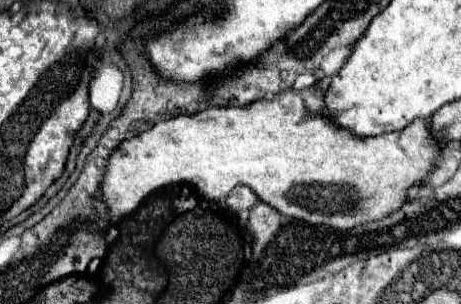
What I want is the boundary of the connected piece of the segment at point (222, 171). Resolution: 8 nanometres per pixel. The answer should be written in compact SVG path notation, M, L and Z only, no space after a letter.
M311 85L311 87L299 89L299 91L297 89L287 89L287 91L281 91L279 95L275 95L271 101L261 99L261 101L249 103L247 107L211 107L211 109L205 109L205 111L201 111L197 115L179 115L179 117L173 117L169 121L157 123L155 127L151 127L149 131L145 131L145 133L141 133L141 135L137 135L133 139L123 141L109 157L109 165L107 165L103 183L101 183L101 201L105 203L107 209L105 209L105 213L99 215L99 219L103 219L103 223L115 223L123 215L127 215L133 209L137 209L137 205L149 193L153 193L155 189L167 187L167 185L175 185L175 183L191 183L191 185L197 187L197 191L205 199L217 201L217 203L223 201L231 193L231 189L235 185L243 183L243 185L251 187L261 201L265 201L271 207L275 207L279 213L289 215L289 217L299 217L299 219L303 219L307 223L313 223L313 225L329 225L329 227L335 227L335 229L353 229L357 223L363 225L363 223L369 223L369 221L377 221L377 219L389 217L391 213L399 211L399 207L403 207L403 203L407 201L407 191L415 183L425 179L425 175L435 167L437 155L443 149L443 145L431 137L429 119L417 119L415 123L411 123L411 127L405 127L403 131L393 131L393 133L387 133L387 135L371 137L371 139L355 139L355 135L347 135L347 131L339 131L339 127L335 127L335 123L331 123L331 119L323 117L323 113L325 113L323 95L325 95L325 89L319 87L319 85Z

